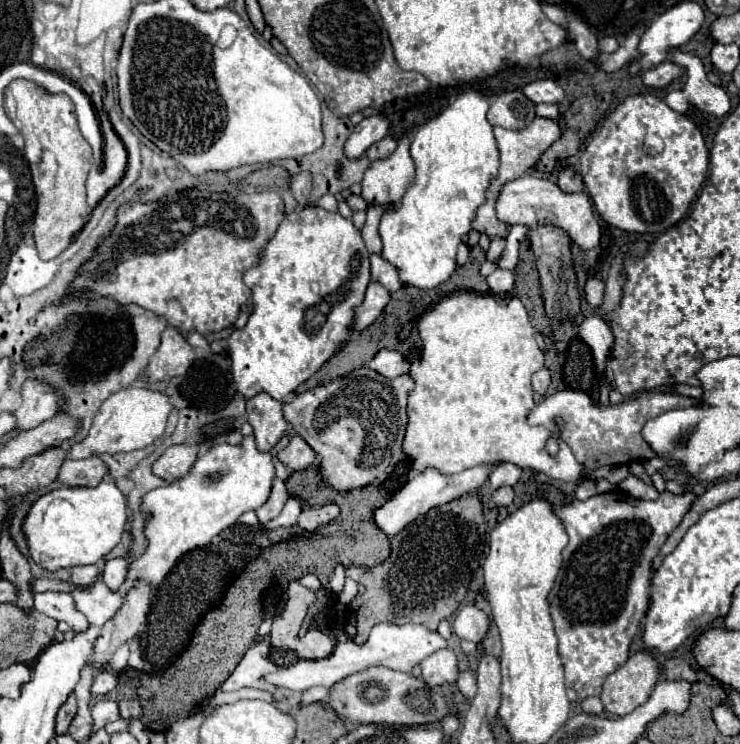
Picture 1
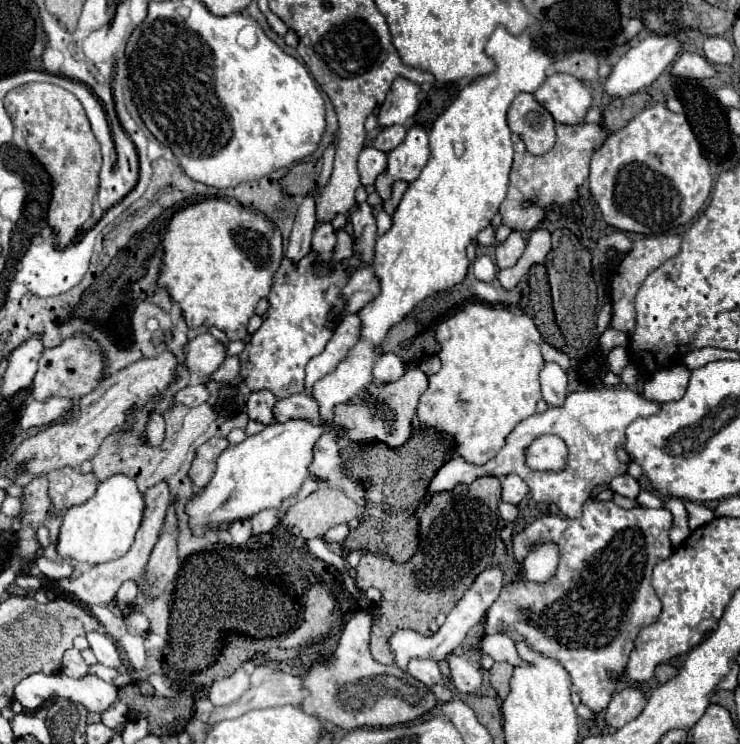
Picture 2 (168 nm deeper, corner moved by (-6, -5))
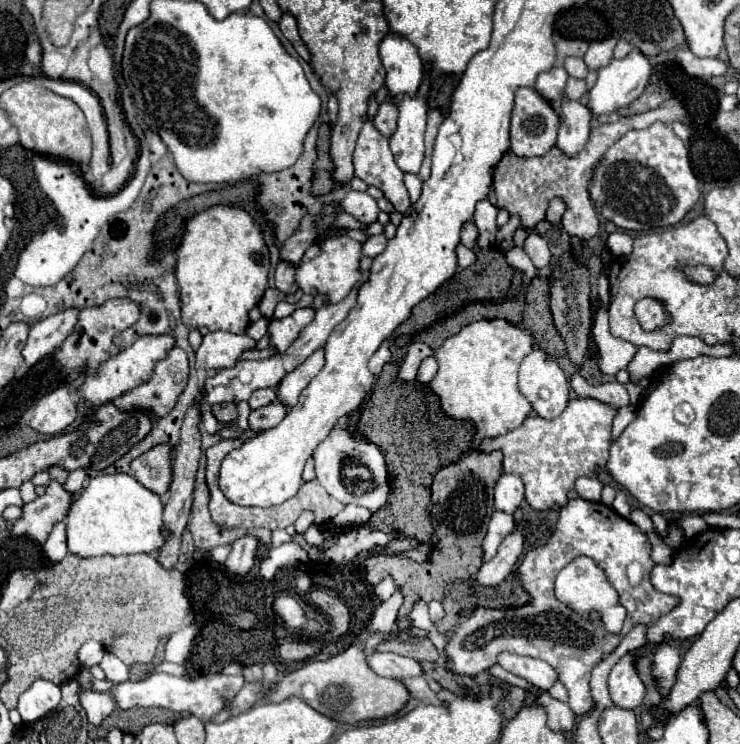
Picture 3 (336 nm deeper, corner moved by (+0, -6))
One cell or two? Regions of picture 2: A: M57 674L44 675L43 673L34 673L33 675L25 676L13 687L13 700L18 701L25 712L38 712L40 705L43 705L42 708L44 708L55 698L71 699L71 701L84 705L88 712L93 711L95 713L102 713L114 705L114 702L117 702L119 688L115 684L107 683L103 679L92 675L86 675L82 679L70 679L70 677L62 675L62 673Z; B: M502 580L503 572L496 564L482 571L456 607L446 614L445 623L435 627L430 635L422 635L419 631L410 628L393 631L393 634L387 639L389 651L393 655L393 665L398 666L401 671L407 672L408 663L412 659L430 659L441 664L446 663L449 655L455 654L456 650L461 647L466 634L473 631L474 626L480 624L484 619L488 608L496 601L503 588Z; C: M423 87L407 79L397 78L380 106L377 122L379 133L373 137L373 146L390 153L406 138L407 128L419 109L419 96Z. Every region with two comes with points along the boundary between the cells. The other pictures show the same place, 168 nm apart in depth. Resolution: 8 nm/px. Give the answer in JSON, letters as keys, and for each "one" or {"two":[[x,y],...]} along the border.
{"A":"one","B":"one","C":{"two":[[407,126],[392,124],[379,129]]}}

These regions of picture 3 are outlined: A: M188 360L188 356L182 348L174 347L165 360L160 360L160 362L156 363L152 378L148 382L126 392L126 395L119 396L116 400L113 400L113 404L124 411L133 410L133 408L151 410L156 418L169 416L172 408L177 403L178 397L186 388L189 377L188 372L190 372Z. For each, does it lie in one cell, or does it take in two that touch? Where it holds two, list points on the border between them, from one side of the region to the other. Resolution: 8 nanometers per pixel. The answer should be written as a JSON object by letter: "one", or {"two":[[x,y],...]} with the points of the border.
{"A":"one"}

